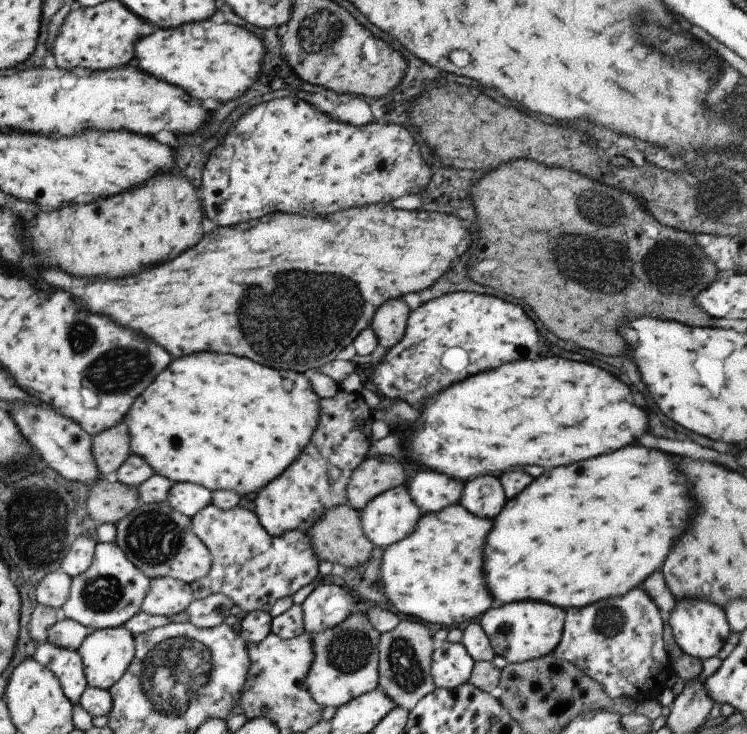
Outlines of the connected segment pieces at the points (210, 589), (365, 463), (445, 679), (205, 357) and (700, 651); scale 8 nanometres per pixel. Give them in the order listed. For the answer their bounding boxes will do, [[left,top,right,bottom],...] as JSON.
[[190,503,318,612],[347,455,405,510],[429,643,474,689],[121,352,321,497],[667,598,731,661]]

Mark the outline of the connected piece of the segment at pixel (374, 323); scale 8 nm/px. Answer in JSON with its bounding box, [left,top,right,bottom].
[368,300,409,367]

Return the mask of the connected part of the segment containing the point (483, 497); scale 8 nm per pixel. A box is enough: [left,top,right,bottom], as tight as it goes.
[458,476,505,518]

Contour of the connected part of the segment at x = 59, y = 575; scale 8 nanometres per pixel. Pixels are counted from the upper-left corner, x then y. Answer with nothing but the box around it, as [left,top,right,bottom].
[35,570,71,608]

